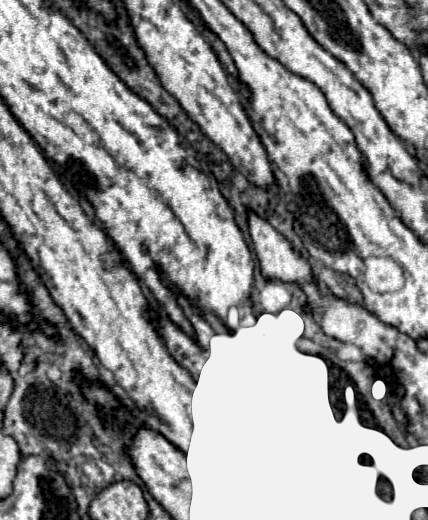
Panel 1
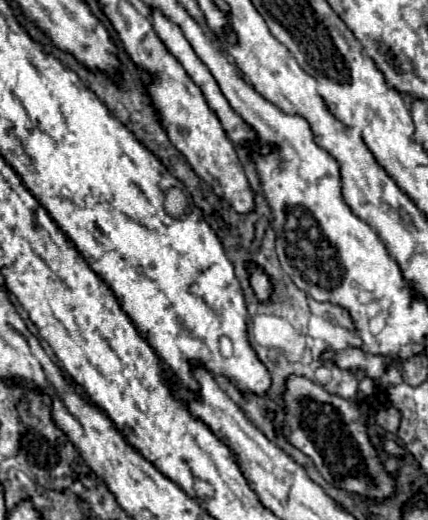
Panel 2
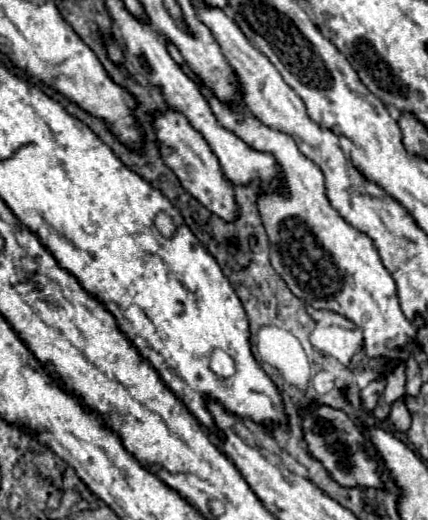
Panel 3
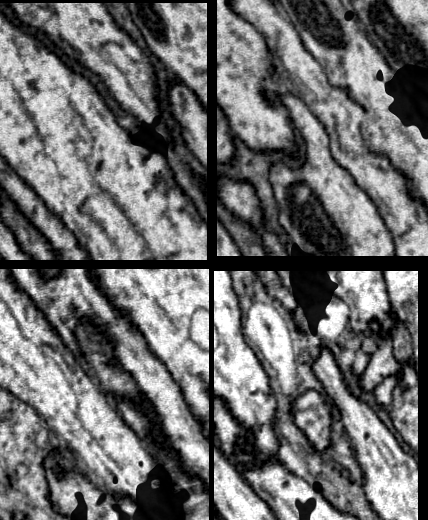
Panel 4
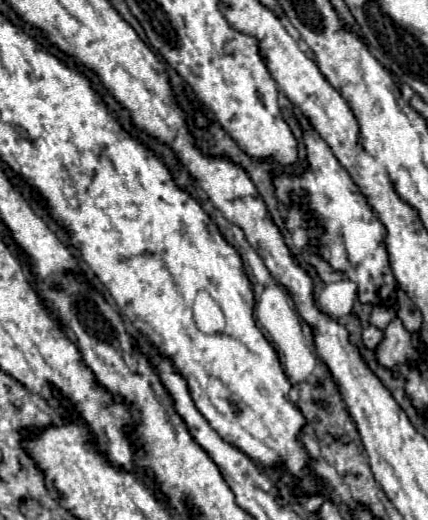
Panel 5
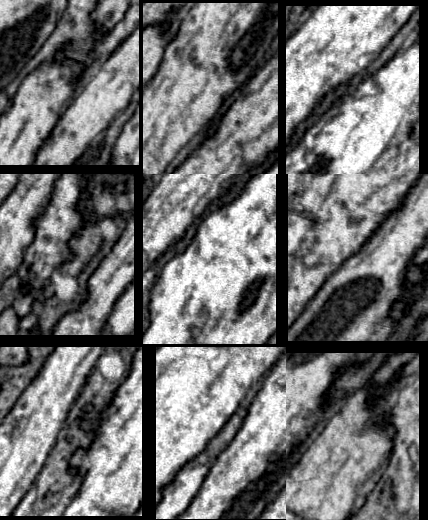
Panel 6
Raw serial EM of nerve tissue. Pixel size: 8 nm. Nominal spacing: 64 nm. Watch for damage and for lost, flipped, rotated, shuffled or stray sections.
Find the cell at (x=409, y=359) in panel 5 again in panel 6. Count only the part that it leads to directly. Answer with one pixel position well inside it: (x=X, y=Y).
(x=11, y=352)

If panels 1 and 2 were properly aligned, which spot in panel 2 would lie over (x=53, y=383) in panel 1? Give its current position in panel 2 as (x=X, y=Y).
(x=44, y=418)

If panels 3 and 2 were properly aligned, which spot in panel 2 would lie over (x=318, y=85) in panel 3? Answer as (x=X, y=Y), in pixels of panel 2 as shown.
(x=334, y=76)

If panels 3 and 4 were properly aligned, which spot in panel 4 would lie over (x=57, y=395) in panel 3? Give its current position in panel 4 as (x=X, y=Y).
(x=45, y=351)

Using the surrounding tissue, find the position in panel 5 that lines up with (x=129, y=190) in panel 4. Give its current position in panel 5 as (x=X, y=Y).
(x=133, y=182)

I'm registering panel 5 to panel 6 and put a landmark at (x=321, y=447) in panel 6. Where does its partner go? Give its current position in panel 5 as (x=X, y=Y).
(x=82, y=429)

